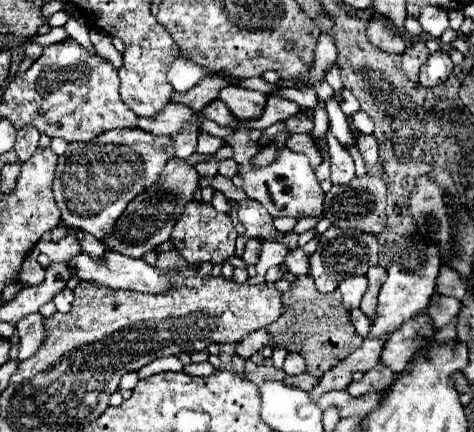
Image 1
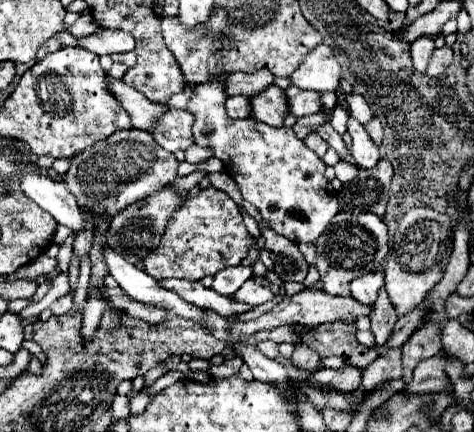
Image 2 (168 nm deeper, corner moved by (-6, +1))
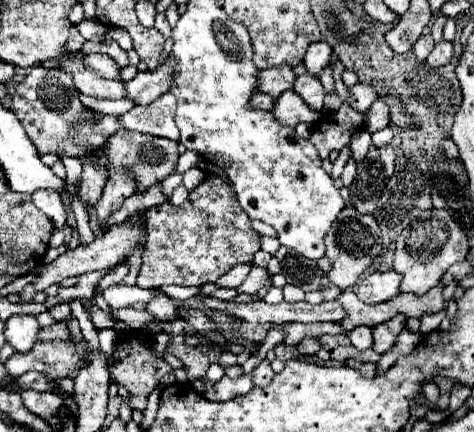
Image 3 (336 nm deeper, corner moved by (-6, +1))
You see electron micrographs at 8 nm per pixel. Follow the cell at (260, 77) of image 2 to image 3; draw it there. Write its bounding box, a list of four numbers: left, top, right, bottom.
[260,65,294,99]

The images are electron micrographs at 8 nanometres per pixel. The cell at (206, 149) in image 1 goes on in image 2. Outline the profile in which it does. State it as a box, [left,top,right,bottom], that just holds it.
[186,145,212,163]

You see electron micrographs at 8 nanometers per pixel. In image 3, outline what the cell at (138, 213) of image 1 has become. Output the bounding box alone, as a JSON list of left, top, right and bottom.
[36,215,144,291]

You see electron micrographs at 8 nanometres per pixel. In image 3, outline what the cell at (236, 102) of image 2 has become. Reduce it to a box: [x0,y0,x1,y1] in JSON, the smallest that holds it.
[252,93,276,111]

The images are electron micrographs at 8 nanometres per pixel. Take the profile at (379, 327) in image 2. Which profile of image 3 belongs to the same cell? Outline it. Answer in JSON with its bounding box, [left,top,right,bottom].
[372,315,406,355]

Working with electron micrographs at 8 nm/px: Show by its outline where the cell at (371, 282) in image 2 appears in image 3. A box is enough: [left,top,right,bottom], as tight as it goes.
[356,271,402,305]

